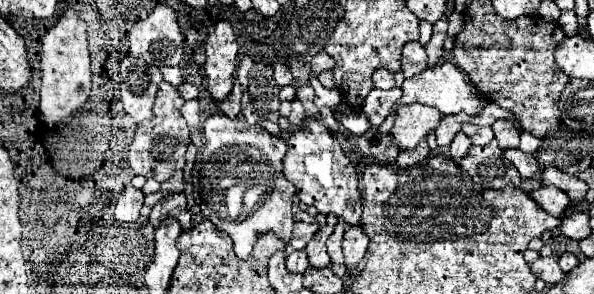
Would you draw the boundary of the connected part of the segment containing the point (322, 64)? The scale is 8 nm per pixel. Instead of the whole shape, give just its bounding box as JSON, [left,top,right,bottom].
[311,52,333,74]

